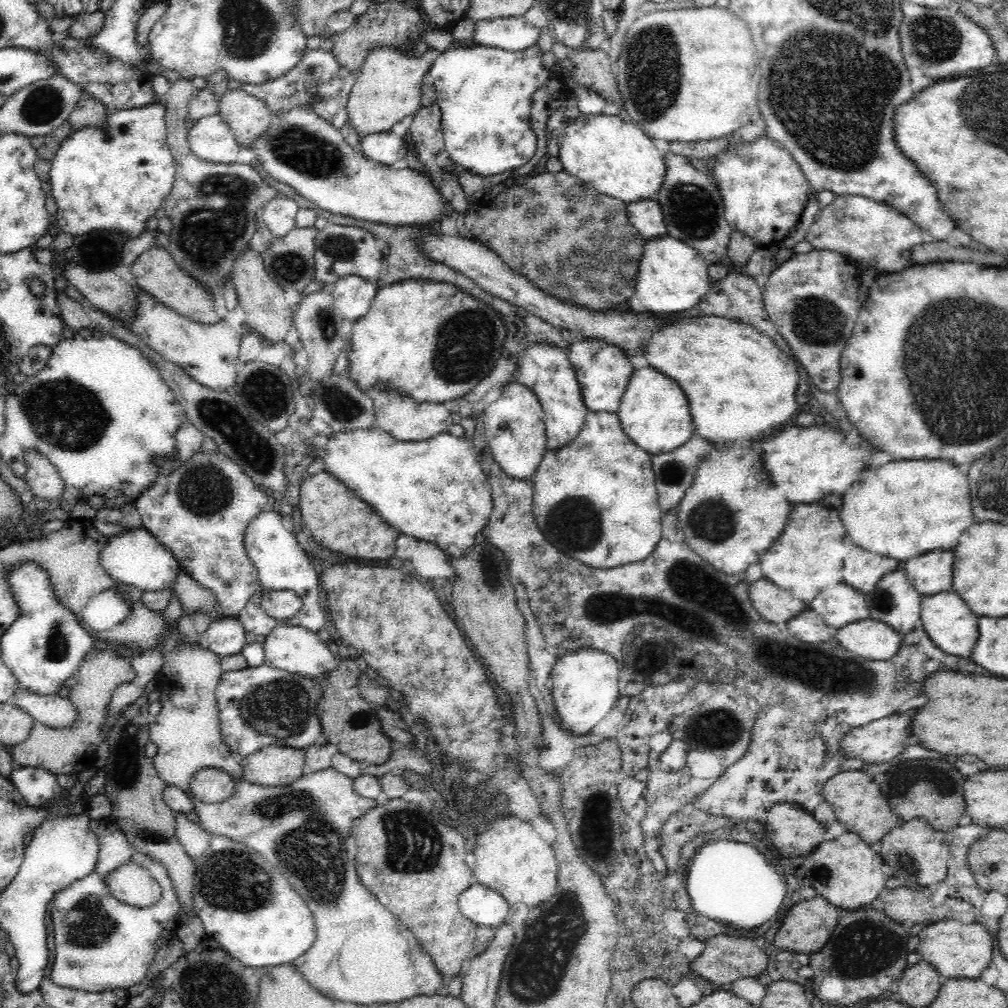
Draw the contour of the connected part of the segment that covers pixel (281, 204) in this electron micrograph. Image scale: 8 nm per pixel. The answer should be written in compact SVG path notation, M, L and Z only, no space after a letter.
M276 197L260 210L262 222L269 228L274 239L284 238L295 227L299 206L288 197Z

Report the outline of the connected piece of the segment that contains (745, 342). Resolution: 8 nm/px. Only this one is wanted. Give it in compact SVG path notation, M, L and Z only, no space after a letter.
M719 316L692 317L670 325L655 335L645 346L645 357L649 366L675 380L687 396L695 432L705 439L736 440L750 438L754 432L774 428L799 414L796 391L799 376L796 364L768 336L748 324Z

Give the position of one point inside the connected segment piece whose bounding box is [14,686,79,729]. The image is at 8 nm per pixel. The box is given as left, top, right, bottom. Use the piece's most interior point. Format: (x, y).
(54, 711)

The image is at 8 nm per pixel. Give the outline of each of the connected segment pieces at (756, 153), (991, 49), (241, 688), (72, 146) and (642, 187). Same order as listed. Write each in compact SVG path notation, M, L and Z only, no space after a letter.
M764 136L720 153L713 168L725 204L725 219L733 230L749 236L762 248L773 248L789 237L809 200L809 182L798 163Z
M907 1L901 2L901 10L901 54L909 68L920 68L927 77L947 81L962 76L964 72L982 70L992 64L996 48L991 36L961 13L920 7Z
M266 663L256 665L254 668L247 666L239 670L224 671L215 690L223 742L238 761L248 755L262 752L264 748L272 744L304 750L307 746L314 744L323 734L317 713L319 700L323 695L323 689L320 686L319 679L278 670Z
M155 102L146 107L120 110L118 114L114 114L114 116L109 118L109 128L106 131L84 128L84 130L78 130L76 134L71 134L70 137L64 139L54 155L49 178L51 193L57 204L57 213L55 216L58 221L58 226L61 228L60 232L66 232L66 234L72 236L80 236L91 230L117 230L121 232L121 234L130 235L130 238L136 237L141 232L144 232L144 222L146 222L150 216L157 214L157 210L161 207L163 200L173 189L175 164L171 150L167 144L167 134L168 128L165 120L165 105L162 102Z
M604 113L602 116L584 116L572 120L561 138L557 156L563 164L564 171L584 182L591 183L601 195L618 199L626 206L641 200L655 200L661 191L667 165L654 143L640 132L636 125L621 116L608 116Z

